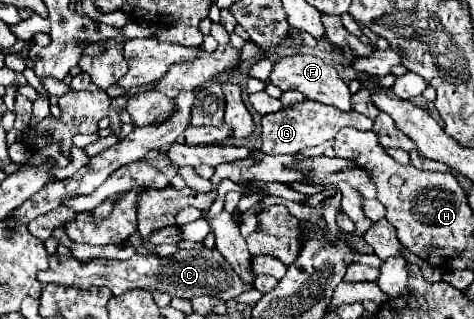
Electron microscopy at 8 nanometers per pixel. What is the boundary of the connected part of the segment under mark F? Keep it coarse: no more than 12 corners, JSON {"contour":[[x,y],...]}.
{"contour":[[322,41],[274,64],[270,82],[352,110],[334,70],[342,58]]}

